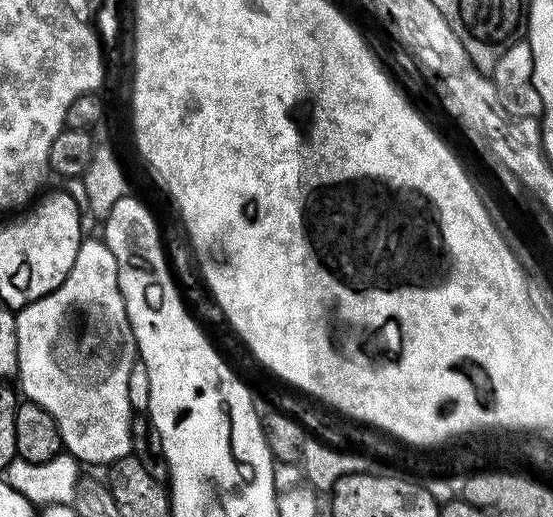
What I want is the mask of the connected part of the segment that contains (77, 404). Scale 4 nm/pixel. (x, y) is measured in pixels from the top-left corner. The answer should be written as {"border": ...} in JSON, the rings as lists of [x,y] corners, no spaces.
{"border":[[[85,238],[80,244],[78,257],[74,261],[66,281],[62,281],[62,285],[58,285],[58,289],[54,289],[50,294],[44,295],[38,301],[16,311],[16,332],[18,333],[18,369],[20,370],[19,390],[25,400],[42,405],[42,409],[46,409],[46,413],[50,413],[50,417],[54,417],[63,450],[84,465],[87,463],[110,465],[122,457],[133,454],[132,418],[134,418],[134,412],[130,405],[130,369],[134,369],[138,356],[130,317],[126,317],[126,305],[122,301],[122,293],[118,289],[118,261],[114,257],[114,253],[110,253],[110,249],[104,244],[103,238]]]}

